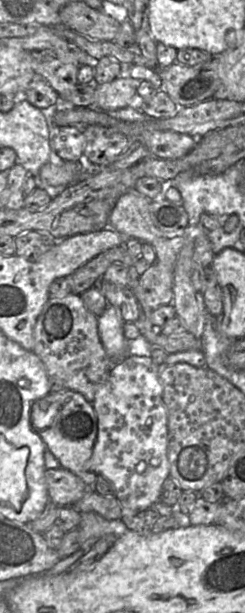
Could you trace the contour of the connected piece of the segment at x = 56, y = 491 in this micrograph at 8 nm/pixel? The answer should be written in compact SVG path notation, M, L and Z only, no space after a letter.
M62 467L46 469L45 481L49 500L59 507L73 506L93 488L87 486L74 473Z

